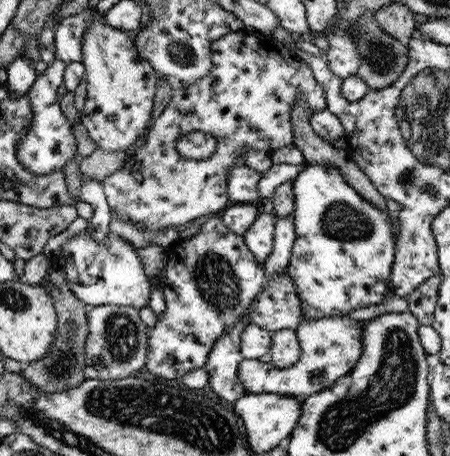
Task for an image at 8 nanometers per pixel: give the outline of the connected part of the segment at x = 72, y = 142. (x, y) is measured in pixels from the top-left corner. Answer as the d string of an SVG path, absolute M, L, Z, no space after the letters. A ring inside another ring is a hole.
M56 56L52 65L48 66L34 80L34 84L32 84L28 92L34 117L28 123L30 127L28 127L24 139L16 145L16 156L18 156L18 162L28 172L34 172L34 174L48 174L58 168L64 169L64 166L68 165L72 158L81 158L78 154L78 147L76 139L74 139L72 126L62 113L60 104L58 103L60 97L57 94L57 89L63 85L63 75L66 66L66 62Z

